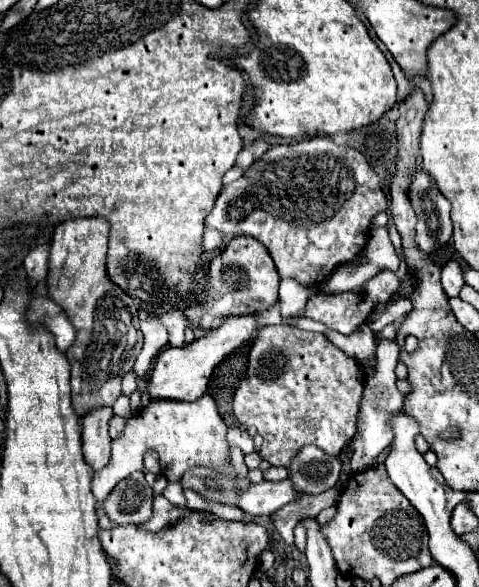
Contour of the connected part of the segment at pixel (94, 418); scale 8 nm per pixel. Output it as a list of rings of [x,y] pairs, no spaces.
[[[98,406],[92,412],[82,416],[82,448],[84,448],[84,458],[88,464],[98,470],[106,466],[110,458],[110,434],[108,434],[108,422],[114,416],[112,408]]]

